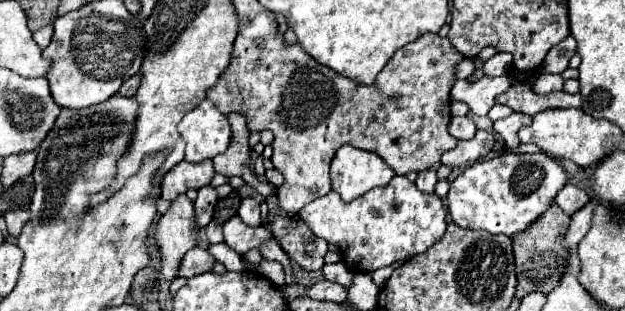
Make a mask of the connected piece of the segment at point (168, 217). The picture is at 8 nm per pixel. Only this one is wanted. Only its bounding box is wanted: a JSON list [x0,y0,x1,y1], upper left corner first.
[155,196,199,282]

